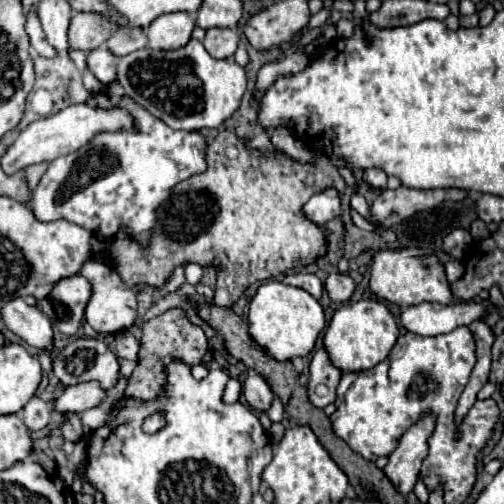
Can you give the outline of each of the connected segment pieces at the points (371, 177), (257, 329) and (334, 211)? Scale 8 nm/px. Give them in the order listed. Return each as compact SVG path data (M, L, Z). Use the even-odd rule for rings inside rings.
M368 168L368 170L364 170L364 182L370 184L370 186L374 186L374 188L382 188L384 190L386 188L386 180L388 180L388 176L380 168Z
M276 280L264 282L248 308L248 330L250 336L262 346L266 354L276 360L290 360L294 356L308 356L316 344L318 334L324 330L324 310L314 296L302 288L286 286Z
M330 192L314 194L304 204L302 212L310 222L324 226L326 222L330 222L332 218L336 218L340 214L340 198L338 198L338 194L330 194Z

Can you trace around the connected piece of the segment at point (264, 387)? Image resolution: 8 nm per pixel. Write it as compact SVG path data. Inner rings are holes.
M250 372L246 382L244 382L244 396L248 400L248 404L254 408L254 410L268 410L270 404L272 404L272 398L274 398L274 392L272 388L268 386L268 382L264 380L262 374L258 372Z

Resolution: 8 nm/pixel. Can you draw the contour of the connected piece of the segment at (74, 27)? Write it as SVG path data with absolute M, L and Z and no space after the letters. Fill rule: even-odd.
M76 12L70 22L68 42L72 48L90 52L100 48L114 34L114 26L98 14Z

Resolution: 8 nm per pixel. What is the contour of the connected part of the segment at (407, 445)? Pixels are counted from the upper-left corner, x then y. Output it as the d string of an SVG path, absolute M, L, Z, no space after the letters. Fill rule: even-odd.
M432 412L422 414L420 420L404 432L398 448L388 456L384 472L402 494L408 494L418 480L418 472L426 458L428 440L434 432L434 426L436 416Z

